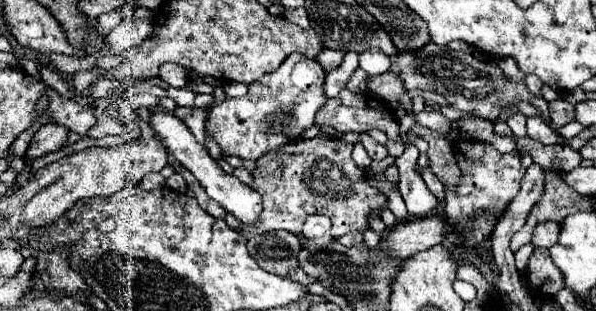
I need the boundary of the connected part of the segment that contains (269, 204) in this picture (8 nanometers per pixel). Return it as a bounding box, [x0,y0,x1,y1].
[239,135,387,237]

